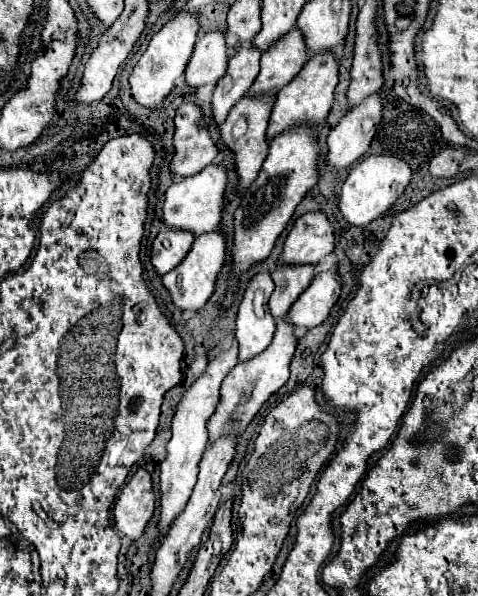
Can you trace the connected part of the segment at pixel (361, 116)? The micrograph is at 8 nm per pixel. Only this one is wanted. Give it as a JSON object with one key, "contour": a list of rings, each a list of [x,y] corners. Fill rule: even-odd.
{"contour":[[[380,93],[372,95],[370,99],[364,99],[364,103],[350,109],[326,139],[328,153],[324,163],[340,171],[358,161],[368,151],[380,119],[382,119]]]}

